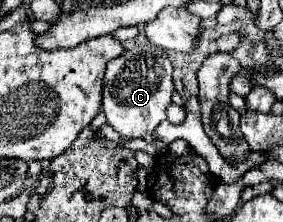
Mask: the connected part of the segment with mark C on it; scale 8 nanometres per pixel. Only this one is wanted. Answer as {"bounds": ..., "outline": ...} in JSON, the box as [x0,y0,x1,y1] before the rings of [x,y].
{"bounds":[101,42,173,138],"outline":[[[149,42],[135,44],[127,48],[121,56],[109,62],[105,78],[103,78],[103,100],[101,112],[107,118],[107,124],[123,138],[143,138],[145,134],[153,134],[155,128],[167,118],[165,108],[171,104],[173,66],[165,52]]]}

